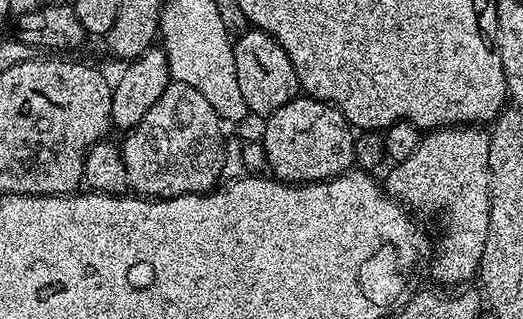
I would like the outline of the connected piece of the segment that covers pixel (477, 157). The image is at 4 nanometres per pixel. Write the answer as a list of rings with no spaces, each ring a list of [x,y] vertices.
[[[478,125],[434,129],[423,134],[412,157],[393,164],[384,178],[386,194],[403,207],[419,216],[438,215],[442,236],[438,256],[430,267],[435,284],[466,285],[477,276],[490,220],[489,144],[489,134]]]

